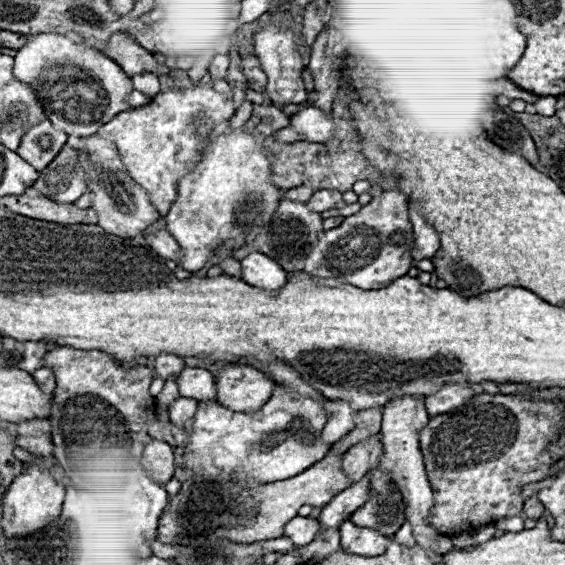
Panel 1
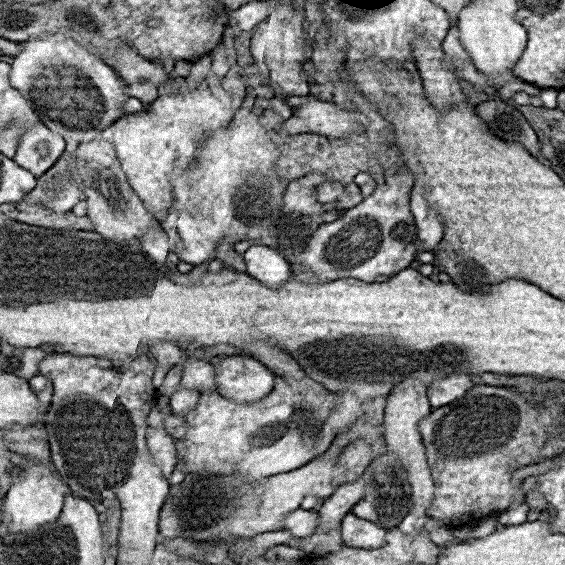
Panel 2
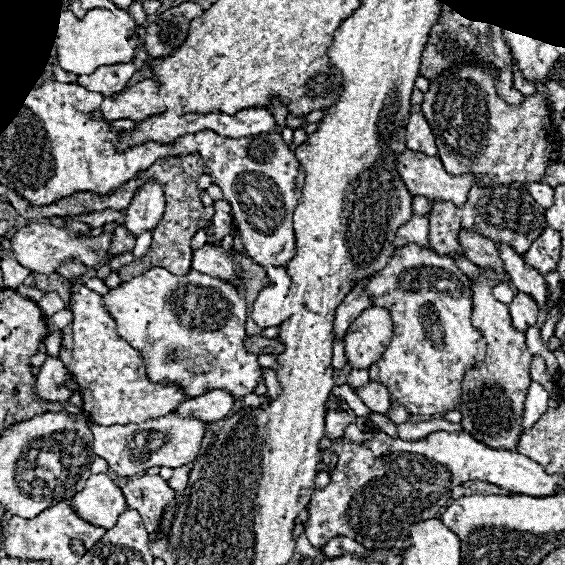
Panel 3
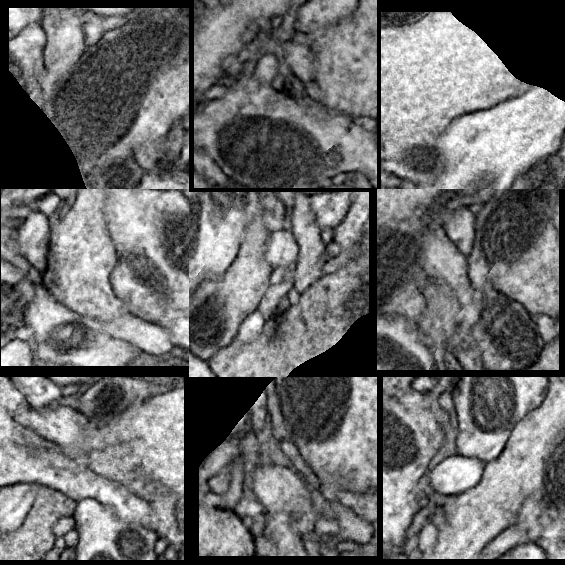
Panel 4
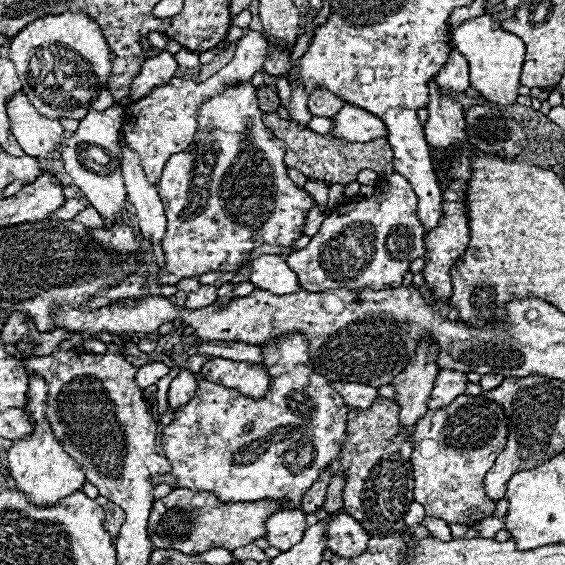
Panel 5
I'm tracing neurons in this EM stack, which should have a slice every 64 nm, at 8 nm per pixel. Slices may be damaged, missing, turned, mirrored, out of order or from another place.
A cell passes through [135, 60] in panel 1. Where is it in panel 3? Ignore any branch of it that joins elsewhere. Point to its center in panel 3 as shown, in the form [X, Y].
[51, 385]

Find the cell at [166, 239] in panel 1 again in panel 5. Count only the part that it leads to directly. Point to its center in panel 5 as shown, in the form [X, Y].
[153, 223]

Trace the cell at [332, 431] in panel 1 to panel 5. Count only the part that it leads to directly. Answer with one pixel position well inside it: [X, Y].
[358, 397]

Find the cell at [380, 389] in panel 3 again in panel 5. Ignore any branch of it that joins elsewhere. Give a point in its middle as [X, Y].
[183, 389]

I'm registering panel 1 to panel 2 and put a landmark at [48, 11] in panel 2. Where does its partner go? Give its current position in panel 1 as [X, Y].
[50, 4]

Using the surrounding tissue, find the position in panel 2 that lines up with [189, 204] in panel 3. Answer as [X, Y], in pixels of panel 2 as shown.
[351, 163]

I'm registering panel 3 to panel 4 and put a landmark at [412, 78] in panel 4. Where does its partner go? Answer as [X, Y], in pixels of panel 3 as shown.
[280, 17]

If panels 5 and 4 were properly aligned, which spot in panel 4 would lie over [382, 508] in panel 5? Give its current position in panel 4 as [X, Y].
[516, 343]

